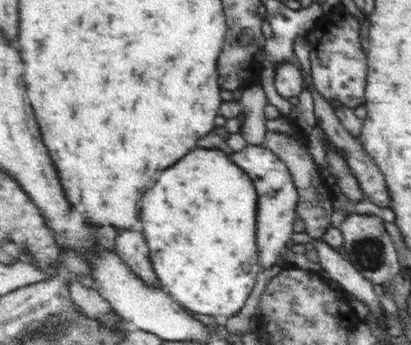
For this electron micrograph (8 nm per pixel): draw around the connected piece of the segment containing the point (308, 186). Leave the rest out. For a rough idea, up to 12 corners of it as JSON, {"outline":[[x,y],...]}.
{"outline":[[268,131],[268,148],[299,192],[297,218],[311,238],[331,226],[332,194],[306,137]]}

